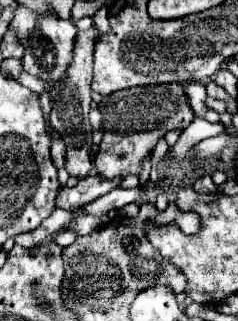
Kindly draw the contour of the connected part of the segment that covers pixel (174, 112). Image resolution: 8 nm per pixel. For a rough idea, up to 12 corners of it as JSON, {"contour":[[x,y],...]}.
{"contour":[[183,83],[99,103],[105,179],[141,175],[151,149],[195,113]]}

